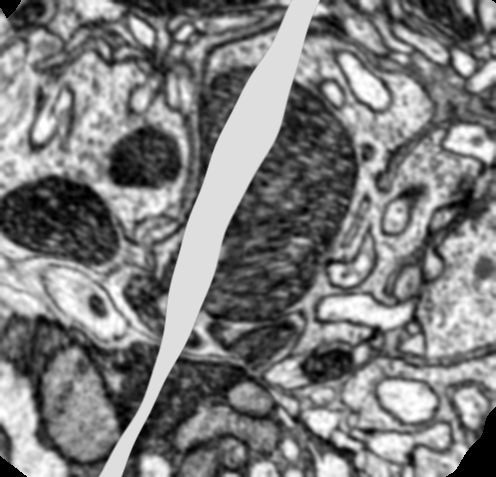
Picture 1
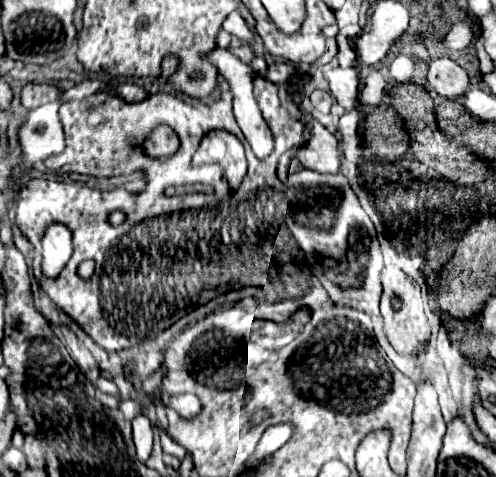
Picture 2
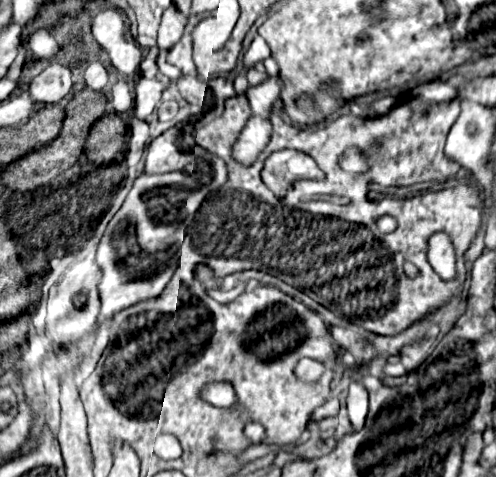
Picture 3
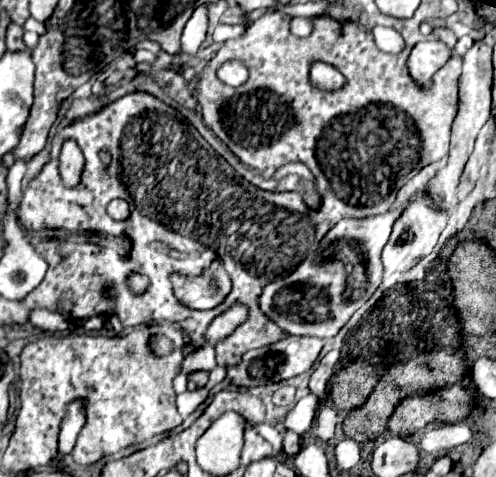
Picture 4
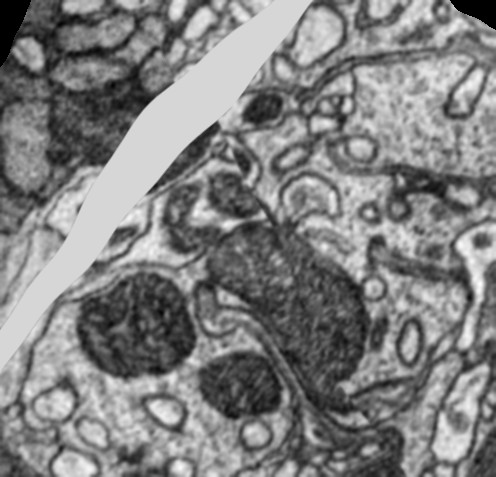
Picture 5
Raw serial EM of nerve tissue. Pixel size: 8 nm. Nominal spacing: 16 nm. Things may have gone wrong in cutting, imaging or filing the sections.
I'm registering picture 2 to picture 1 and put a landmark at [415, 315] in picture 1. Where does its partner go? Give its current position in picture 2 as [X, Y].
[213, 45]

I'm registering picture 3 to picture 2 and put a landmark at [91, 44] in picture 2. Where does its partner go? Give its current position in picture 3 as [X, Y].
[434, 43]

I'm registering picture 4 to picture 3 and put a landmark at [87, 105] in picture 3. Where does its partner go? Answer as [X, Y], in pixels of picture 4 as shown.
[363, 426]

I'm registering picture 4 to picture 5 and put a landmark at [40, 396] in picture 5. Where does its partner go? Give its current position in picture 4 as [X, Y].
[443, 62]

